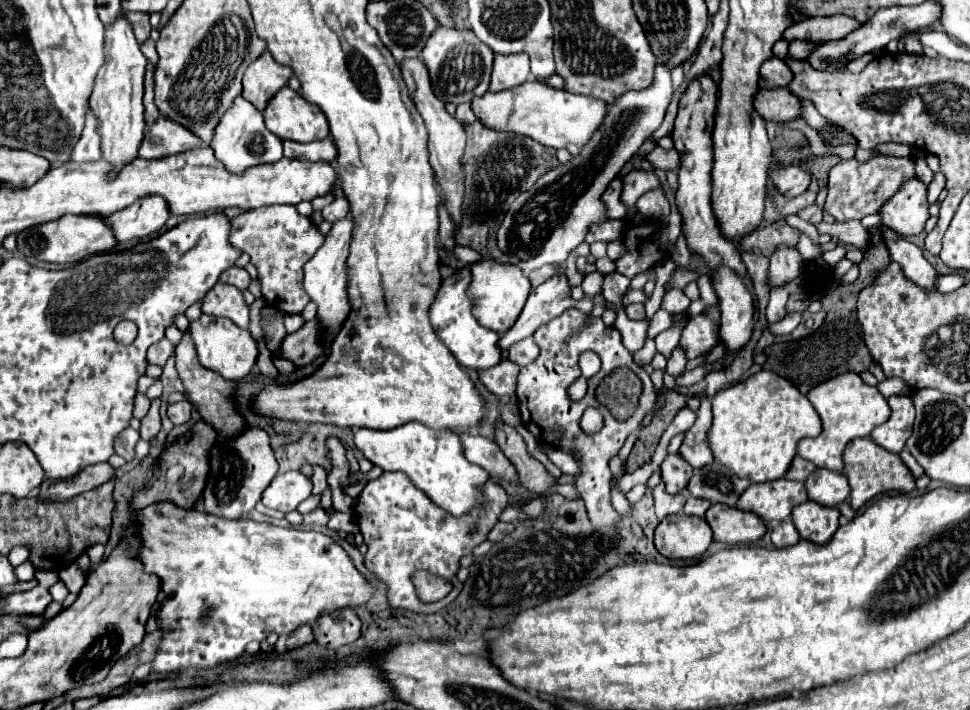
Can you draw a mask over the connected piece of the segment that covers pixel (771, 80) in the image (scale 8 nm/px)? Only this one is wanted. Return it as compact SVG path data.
M770 58L760 68L760 86L762 88L778 88L788 86L792 82L792 70L780 58Z

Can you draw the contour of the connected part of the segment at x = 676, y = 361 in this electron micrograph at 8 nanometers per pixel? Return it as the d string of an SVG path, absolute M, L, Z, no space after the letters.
M676 346L676 350L674 350L674 352L670 354L670 358L668 358L666 372L668 372L668 374L674 374L674 376L678 376L678 374L684 370L686 360L688 360L688 358L684 358L684 352L680 352L680 346Z

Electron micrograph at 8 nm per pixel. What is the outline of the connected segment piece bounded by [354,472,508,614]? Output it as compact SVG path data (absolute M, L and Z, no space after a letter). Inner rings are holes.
M384 472L378 480L372 480L364 486L354 508L360 532L364 536L364 542L368 544L364 564L370 572L380 576L380 580L388 584L388 602L392 608L400 606L414 612L430 614L448 606L458 596L462 588L462 584L456 580L458 560L464 554L470 554L474 546L486 540L486 534L498 522L498 514L508 504L508 494L504 492L504 488L490 480L484 484L484 496L488 506L482 506L476 512L472 510L470 514L456 518L432 504L432 500L428 500L428 496L420 492L400 472ZM414 570L426 570L434 576L450 578L454 586L452 592L438 602L422 602L414 592Z

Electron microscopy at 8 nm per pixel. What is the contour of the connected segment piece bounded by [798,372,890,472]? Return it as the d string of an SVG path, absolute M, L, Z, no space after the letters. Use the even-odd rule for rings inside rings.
M846 372L846 374L840 374L836 378L830 378L826 382L818 384L816 388L812 388L808 392L808 400L812 402L814 410L822 418L822 432L816 438L800 440L798 442L798 454L802 458L810 460L812 464L816 464L817 468L825 468L836 472L840 472L844 467L842 459L844 446L854 438L870 436L870 432L876 426L884 424L890 416L890 408L888 408L886 398L874 386L868 386L854 372Z

